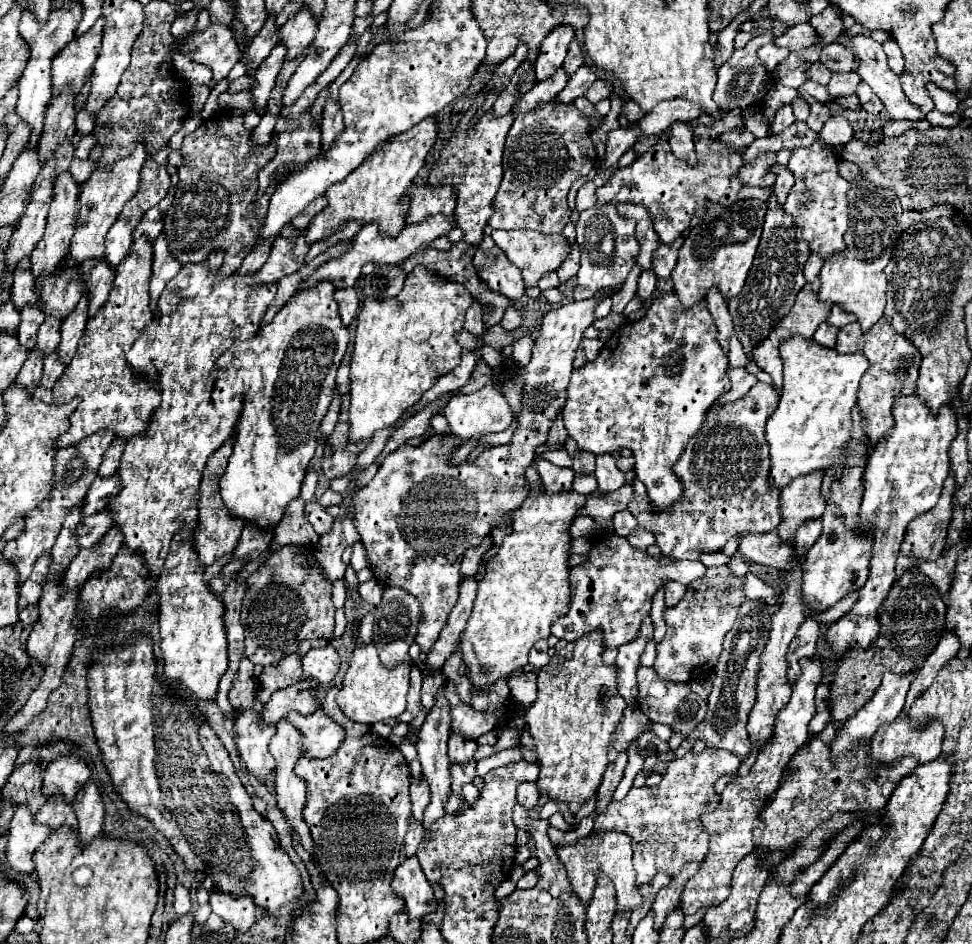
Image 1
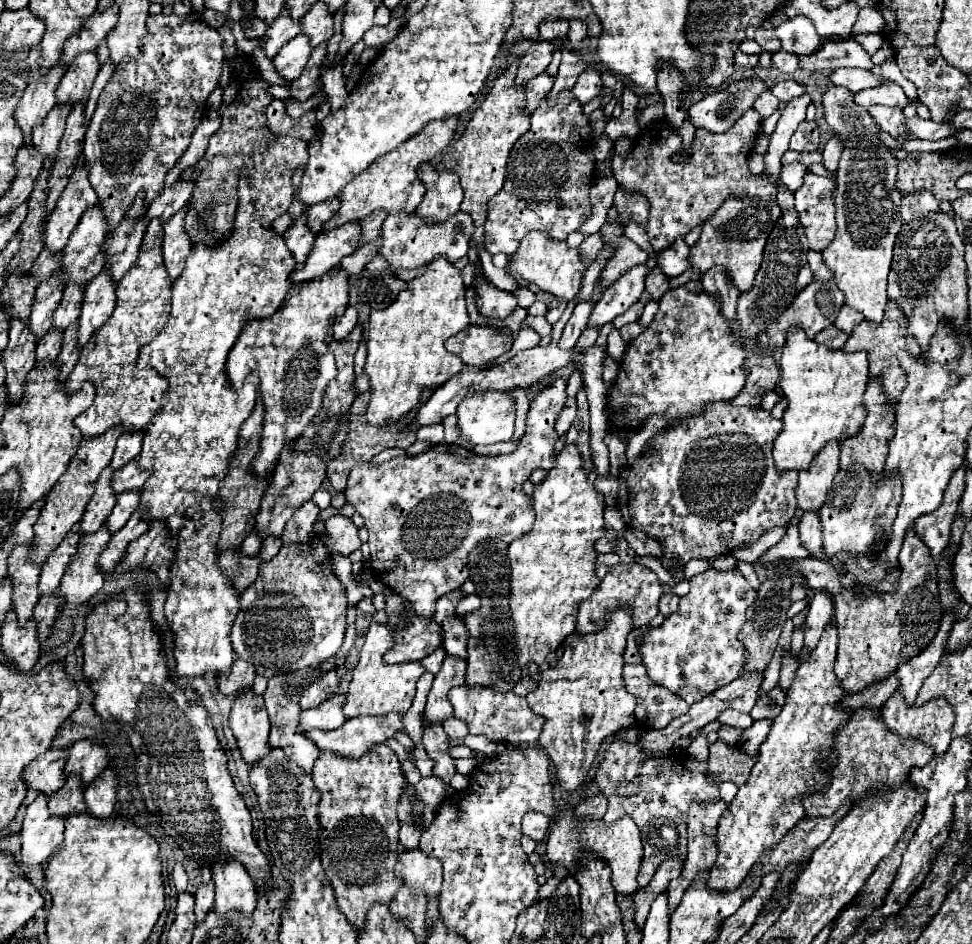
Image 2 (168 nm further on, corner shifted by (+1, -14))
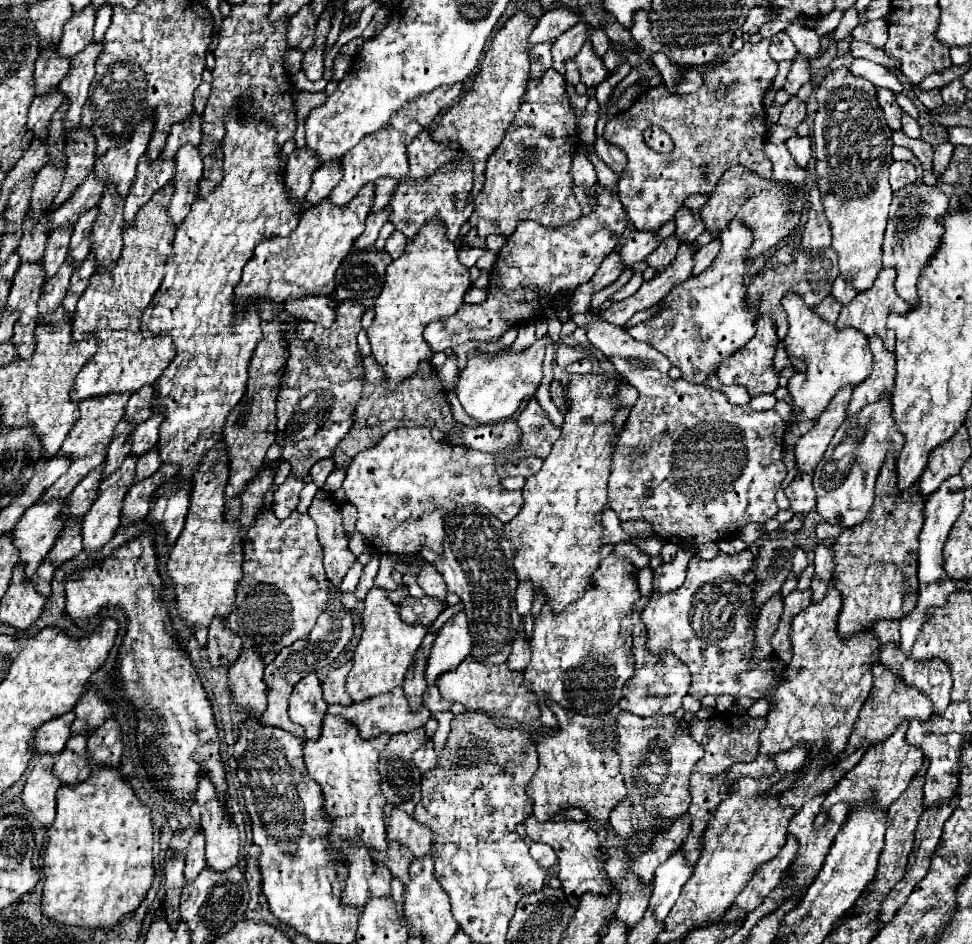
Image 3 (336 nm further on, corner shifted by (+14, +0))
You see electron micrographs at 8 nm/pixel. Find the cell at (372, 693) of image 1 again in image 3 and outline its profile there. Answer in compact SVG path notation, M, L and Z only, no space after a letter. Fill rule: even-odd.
M373 587L365 597L363 609L363 635L353 653L353 667L347 675L345 689L353 701L365 701L375 695L389 693L395 687L401 687L405 681L405 673L419 649L427 627L421 625L407 625L401 621L397 613L397 605L387 601L385 591ZM409 629L409 633L405 631Z

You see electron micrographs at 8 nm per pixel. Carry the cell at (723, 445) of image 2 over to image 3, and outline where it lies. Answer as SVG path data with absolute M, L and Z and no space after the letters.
M573 313L571 317L579 327L587 325L591 345L607 355L615 369L639 391L639 399L633 405L625 427L617 435L617 445L611 459L609 505L617 517L643 519L653 525L655 535L663 541L689 547L733 537L751 521L765 523L775 517L779 511L775 505L775 493L787 477L787 467L781 459L785 449L785 421L775 413L775 409L753 411L749 405L731 405L717 389L693 385L685 379L671 381L667 375L671 367L669 359L665 359L665 355L655 351L651 345L635 341L627 329L601 323L593 317L593 313Z

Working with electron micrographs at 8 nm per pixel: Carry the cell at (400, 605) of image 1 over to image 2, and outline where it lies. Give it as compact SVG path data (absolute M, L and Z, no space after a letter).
M384 591L388 603L388 625L394 631L396 645L386 653L386 663L406 663L420 661L430 655L442 643L442 627L434 619L420 617L404 597Z

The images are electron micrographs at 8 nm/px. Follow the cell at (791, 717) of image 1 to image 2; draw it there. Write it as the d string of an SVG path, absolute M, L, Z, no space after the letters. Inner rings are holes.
M832 619L814 649L802 647L798 655L798 671L792 687L786 693L786 705L774 719L774 725L760 747L758 763L752 767L750 777L738 787L738 795L718 821L718 859L710 869L708 887L714 893L734 891L750 869L758 863L764 851L776 845L788 829L802 819L801 795L810 790L823 792L831 784L834 766L832 742L834 731L850 719L852 709L840 707L846 695L834 675L834 661L838 649L838 627ZM818 759L822 761L818 764ZM807 792L807 793L806 793Z

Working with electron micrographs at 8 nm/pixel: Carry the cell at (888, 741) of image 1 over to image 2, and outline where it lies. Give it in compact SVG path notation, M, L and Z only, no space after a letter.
M894 691L882 707L882 717L884 717L886 725L892 731L896 731L902 739L914 735L920 741L932 745L934 755L942 755L950 745L950 739L952 739L950 731L954 725L954 709L944 699L934 699L930 703L924 703L922 707L906 707L906 699L902 699L902 695L898 695L898 691Z

